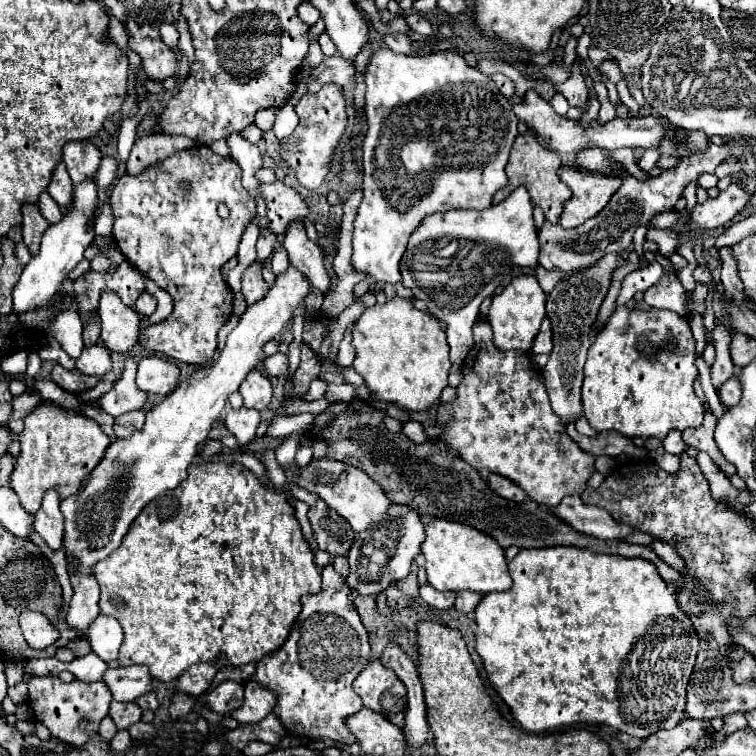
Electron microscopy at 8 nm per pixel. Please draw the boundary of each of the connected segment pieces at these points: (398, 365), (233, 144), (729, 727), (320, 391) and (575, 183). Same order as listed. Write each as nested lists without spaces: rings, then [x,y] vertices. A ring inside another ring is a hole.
[[[390,299],[384,305],[374,305],[366,309],[354,325],[352,347],[356,351],[354,369],[362,375],[366,387],[374,393],[374,399],[394,403],[406,411],[424,411],[438,403],[442,389],[448,385],[448,345],[446,333],[440,327],[440,321],[428,311],[418,311],[410,299]]]
[[[230,133],[224,139],[228,143],[230,157],[242,167],[242,185],[256,199],[258,217],[264,219],[266,217],[266,201],[264,201],[262,191],[260,191],[262,183],[256,179],[256,173],[264,167],[262,153],[260,153],[260,149],[254,143],[244,139],[240,133]]]
[[[734,713],[734,715],[728,715],[728,717],[724,719],[724,726],[721,730],[713,733],[712,737],[716,741],[721,741],[728,735],[734,733],[734,731],[744,729],[744,727],[746,727],[746,719],[744,719],[744,715],[742,715],[742,713]]]
[[[316,377],[306,393],[306,401],[314,401],[314,399],[322,399],[326,395],[326,389],[328,389],[328,381],[324,381],[322,377]]]
[[[562,167],[558,171],[558,177],[572,191],[572,199],[564,203],[564,211],[560,215],[560,225],[564,229],[574,229],[602,211],[612,193],[622,185],[620,177],[592,175],[586,171],[576,171],[572,167]]]

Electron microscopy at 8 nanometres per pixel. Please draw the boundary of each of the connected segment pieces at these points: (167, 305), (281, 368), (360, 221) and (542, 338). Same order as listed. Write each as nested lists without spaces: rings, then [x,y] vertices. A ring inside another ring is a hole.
[[[145,278],[144,283],[146,284],[146,291],[156,297],[158,306],[153,315],[144,317],[144,319],[140,321],[140,331],[144,331],[148,325],[167,319],[173,311],[173,299],[164,289],[156,285],[156,283],[149,278]]]
[[[276,353],[272,357],[266,357],[264,359],[264,369],[270,377],[278,377],[278,375],[284,375],[286,369],[288,369],[288,357],[284,353]]]
[[[378,49],[370,59],[364,81],[364,111],[368,117],[368,131],[362,145],[364,199],[354,219],[352,267],[376,281],[398,283],[398,265],[408,237],[426,215],[450,209],[486,209],[492,205],[494,193],[506,185],[504,169],[518,135],[518,119],[496,83],[476,67],[470,67],[454,51],[398,55],[390,49]]]
[[[544,319],[540,333],[534,339],[532,345],[532,355],[540,355],[540,353],[550,353],[552,351],[552,329],[550,329],[550,321]]]

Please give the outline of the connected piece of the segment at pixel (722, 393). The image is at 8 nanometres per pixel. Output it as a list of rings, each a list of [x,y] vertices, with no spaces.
[[[736,377],[728,379],[720,389],[718,389],[718,397],[720,397],[720,403],[724,407],[734,407],[738,401],[740,401],[740,395],[742,395],[742,389],[740,389],[740,383]]]

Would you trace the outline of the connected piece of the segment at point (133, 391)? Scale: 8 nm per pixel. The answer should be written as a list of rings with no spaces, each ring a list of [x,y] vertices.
[[[128,355],[122,377],[114,383],[114,387],[108,393],[96,399],[96,405],[112,417],[118,417],[126,411],[142,409],[142,405],[146,403],[146,393],[136,387],[134,377],[136,377],[136,361]]]

